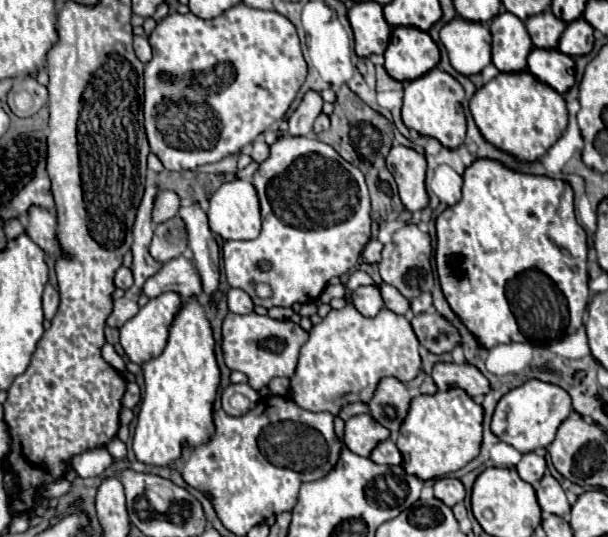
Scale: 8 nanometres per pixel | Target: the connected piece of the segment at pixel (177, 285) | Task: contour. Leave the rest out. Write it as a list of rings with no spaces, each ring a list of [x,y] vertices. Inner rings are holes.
[[[179,255],[167,263],[161,265],[161,269],[147,279],[143,293],[147,297],[157,297],[167,291],[177,291],[183,299],[199,297],[203,293],[199,273],[195,271],[195,265],[191,259]]]

